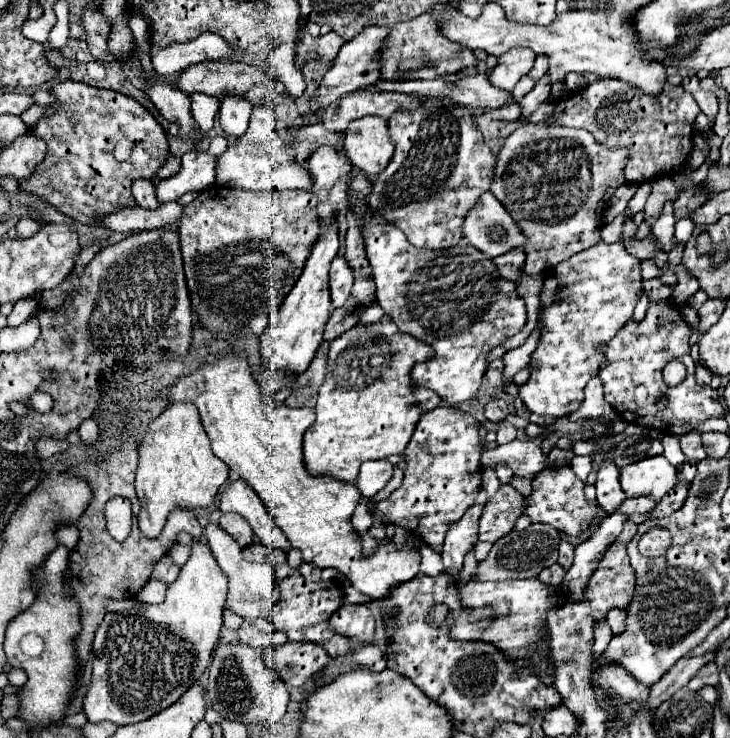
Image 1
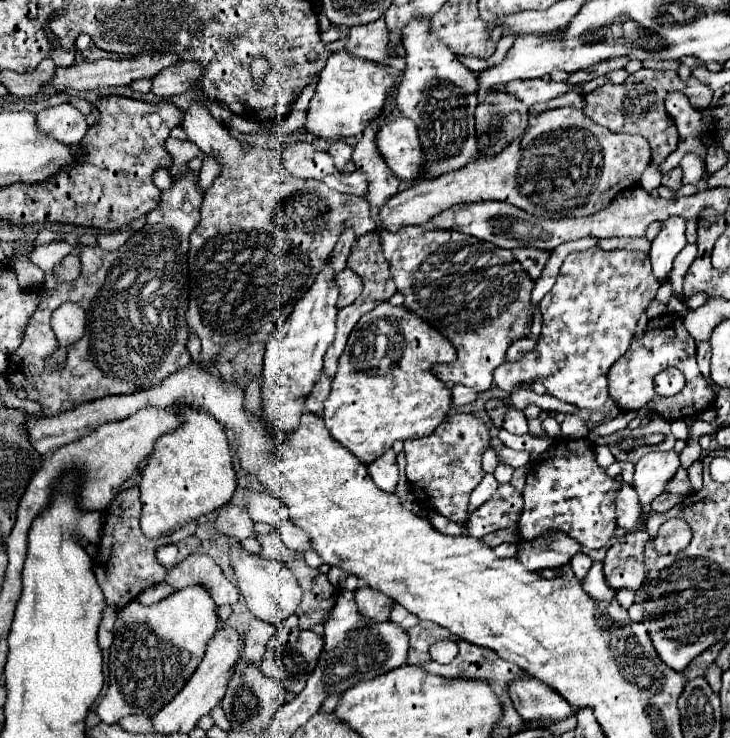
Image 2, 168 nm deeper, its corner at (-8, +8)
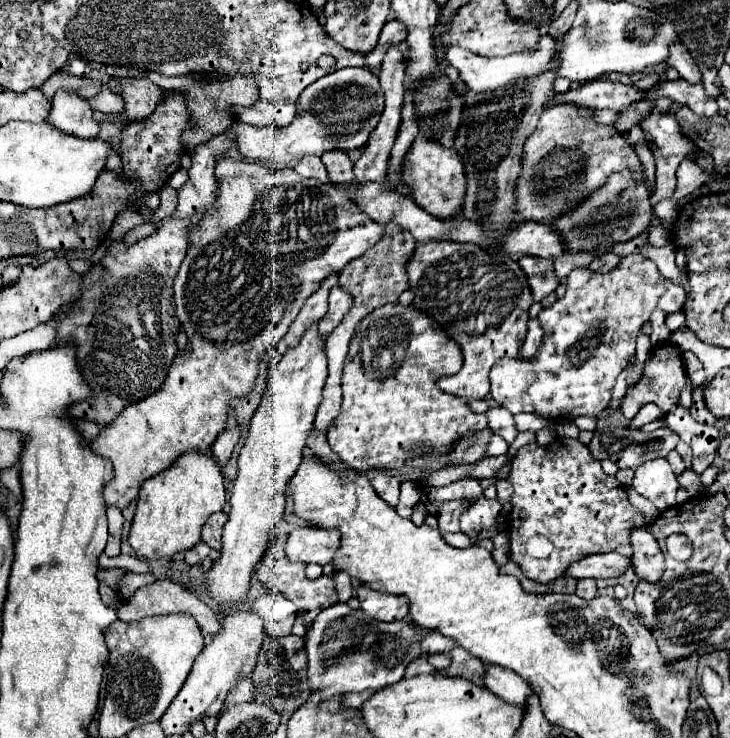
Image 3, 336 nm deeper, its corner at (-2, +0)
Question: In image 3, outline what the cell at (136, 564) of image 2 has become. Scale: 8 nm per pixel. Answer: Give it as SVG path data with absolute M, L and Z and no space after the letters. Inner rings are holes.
M126 573L120 583L118 583L118 597L122 601L128 601L132 597L132 593L136 593L140 587L146 587L148 583L158 581L158 577L154 573Z

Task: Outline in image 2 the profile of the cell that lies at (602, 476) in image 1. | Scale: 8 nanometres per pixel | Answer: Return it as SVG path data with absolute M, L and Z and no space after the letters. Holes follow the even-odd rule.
M622 485L616 497L616 515L618 515L618 527L622 527L626 533L634 531L642 523L642 505L638 501L638 493L630 485Z

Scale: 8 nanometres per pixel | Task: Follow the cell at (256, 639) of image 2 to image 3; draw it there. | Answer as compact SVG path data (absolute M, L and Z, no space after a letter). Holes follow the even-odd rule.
M244 677L244 681L236 683L226 697L226 705L244 703L244 701L254 701L254 689L252 689L252 679L250 677Z

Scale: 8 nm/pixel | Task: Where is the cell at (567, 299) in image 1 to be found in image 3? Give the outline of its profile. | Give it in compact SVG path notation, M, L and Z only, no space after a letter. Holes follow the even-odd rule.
M638 253L626 255L608 273L596 273L588 267L576 267L568 275L564 297L560 297L554 305L538 313L538 321L544 329L538 353L530 359L500 359L490 371L490 395L498 405L506 407L514 415L538 413L550 419L598 415L608 407L612 399L616 377L634 357L636 337L640 335L640 327L648 321L650 313L656 307L664 309L666 313L682 311L684 301L686 301L686 289L662 277L656 265Z

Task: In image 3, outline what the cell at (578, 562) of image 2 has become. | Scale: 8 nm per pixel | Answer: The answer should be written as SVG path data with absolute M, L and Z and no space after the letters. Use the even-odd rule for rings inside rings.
M578 579L576 595L582 599L592 599L596 595L596 583L594 579Z

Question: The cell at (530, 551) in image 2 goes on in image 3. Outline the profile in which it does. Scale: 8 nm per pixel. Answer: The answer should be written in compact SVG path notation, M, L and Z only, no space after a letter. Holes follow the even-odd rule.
M606 553L606 555L592 555L582 557L580 561L572 563L564 575L582 579L582 577L618 577L630 565L628 557L620 557L620 553Z

